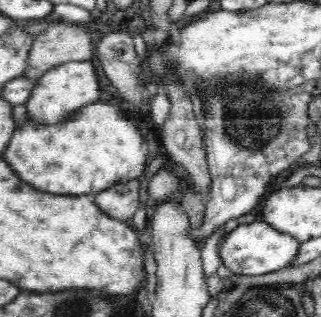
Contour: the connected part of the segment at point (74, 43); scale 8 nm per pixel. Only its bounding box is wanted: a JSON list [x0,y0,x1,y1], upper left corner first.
[21,21,94,79]

